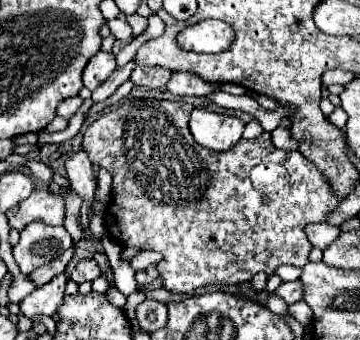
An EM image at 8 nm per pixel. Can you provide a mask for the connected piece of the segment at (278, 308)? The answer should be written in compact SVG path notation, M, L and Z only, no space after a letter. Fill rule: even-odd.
M271 293L271 297L267 299L267 307L269 307L273 313L281 315L281 317L291 317L291 313L289 313L289 309L287 309L287 303L285 303L283 299L279 299L277 295L273 295L273 293Z

